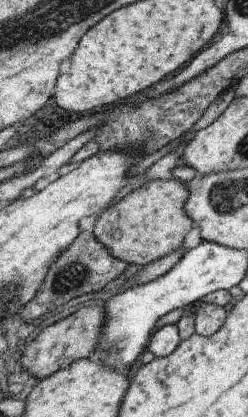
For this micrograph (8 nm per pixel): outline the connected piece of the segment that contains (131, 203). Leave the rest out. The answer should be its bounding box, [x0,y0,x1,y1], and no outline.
[93,179,192,266]

